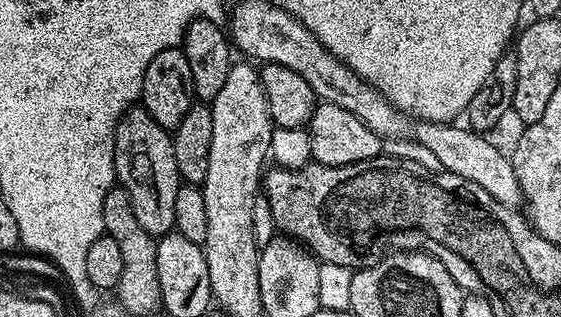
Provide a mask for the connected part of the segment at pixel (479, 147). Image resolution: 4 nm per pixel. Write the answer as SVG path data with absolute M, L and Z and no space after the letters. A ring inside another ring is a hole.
M413 121L411 137L415 145L424 146L432 153L432 161L437 167L443 168L449 174L462 176L462 180L470 180L478 184L478 188L486 188L498 204L509 208L519 207L522 202L522 188L518 178L514 176L512 159L507 153L503 154L492 142L487 142L483 133L465 128L460 124L446 122ZM440 165L440 166L439 166Z

